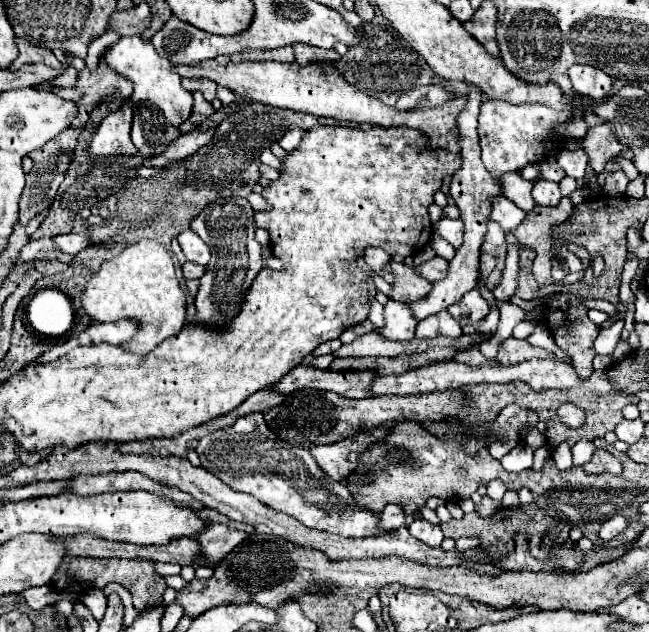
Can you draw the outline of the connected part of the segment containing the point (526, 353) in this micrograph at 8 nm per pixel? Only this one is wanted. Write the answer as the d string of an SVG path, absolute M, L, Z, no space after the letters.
M508 338L500 344L498 348L498 356L496 360L500 364L516 364L516 362L524 362L528 358L536 358L544 354L542 348L536 348L532 344L528 344L526 340L516 340L516 338Z

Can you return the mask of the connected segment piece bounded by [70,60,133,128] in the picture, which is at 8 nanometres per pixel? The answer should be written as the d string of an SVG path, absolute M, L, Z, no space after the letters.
M105 60L100 62L100 68L96 72L82 70L74 88L78 88L82 92L82 98L76 102L78 114L72 120L70 128L82 128L88 122L90 112L98 104L110 102L114 98L124 98L126 100L133 92L132 82L110 70Z

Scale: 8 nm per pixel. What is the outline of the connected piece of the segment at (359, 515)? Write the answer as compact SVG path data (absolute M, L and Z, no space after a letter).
M260 412L240 416L232 426L206 434L204 438L200 438L196 452L202 466L216 478L226 482L232 490L246 492L266 506L298 518L308 528L348 538L382 534L376 528L378 516L368 510L356 508L348 488L342 482L332 482L316 466L308 450L288 446L286 442L276 438L266 426Z

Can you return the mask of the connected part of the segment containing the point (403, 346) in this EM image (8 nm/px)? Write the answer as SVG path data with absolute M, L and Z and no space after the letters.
M372 332L372 334L358 336L354 342L344 344L342 348L338 348L338 350L332 352L332 354L340 356L340 358L346 358L346 356L400 356L400 354L424 352L424 350L428 350L428 348L432 348L432 346L438 346L438 344L440 344L440 346L456 346L456 348L460 348L460 346L470 346L472 342L476 342L476 338L484 338L484 336L482 336L482 334L474 334L474 336L466 336L466 334L464 334L464 336L460 336L460 338L444 338L444 336L438 336L438 338L412 338L412 340L406 340L406 342L394 342L394 340L388 340L388 338Z

